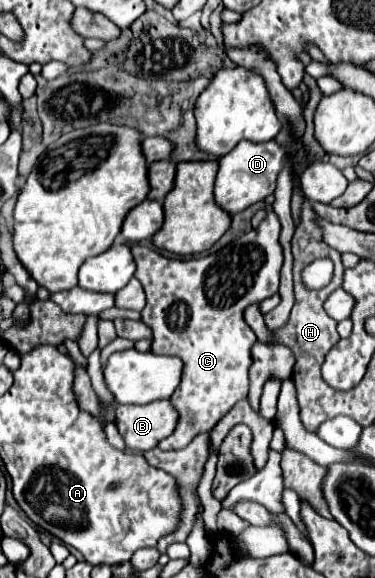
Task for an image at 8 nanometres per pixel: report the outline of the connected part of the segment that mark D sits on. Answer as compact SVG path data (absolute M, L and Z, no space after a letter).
M242 140L240 146L236 146L236 150L228 152L220 160L220 170L218 170L216 186L214 186L216 204L220 208L224 208L226 214L234 216L234 214L246 210L248 206L270 196L276 188L276 178L278 178L278 172L282 170L284 156L286 156L286 152L282 146L278 146L276 140L262 142L262 144Z

